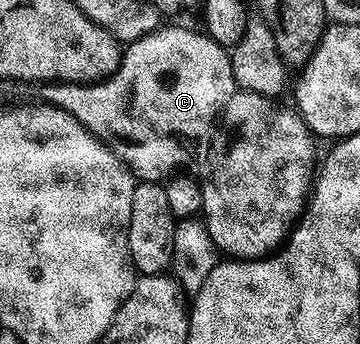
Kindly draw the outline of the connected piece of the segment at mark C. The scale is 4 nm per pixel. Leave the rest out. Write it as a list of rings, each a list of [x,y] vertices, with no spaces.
[[[180,25],[161,27],[142,39],[131,42],[123,50],[120,65],[109,77],[103,81],[91,83],[77,83],[75,81],[50,81],[39,86],[39,100],[46,105],[52,105],[55,109],[66,111],[78,123],[82,123],[93,133],[97,139],[107,145],[110,151],[120,162],[132,172],[132,176],[140,181],[167,182],[173,175],[183,174],[195,177],[200,183],[200,190],[204,196],[204,209],[206,210],[206,225],[212,234],[213,243],[221,254],[232,259],[259,259],[269,256],[289,236],[294,222],[299,218],[308,199],[314,180],[314,174],[318,168],[318,153],[316,157],[316,145],[314,134],[306,127],[306,123],[296,112],[295,108],[279,105],[279,100],[264,97],[261,93],[255,93],[249,89],[242,89],[234,79],[232,59],[229,50],[220,45],[207,33],[196,29],[183,29]]]

